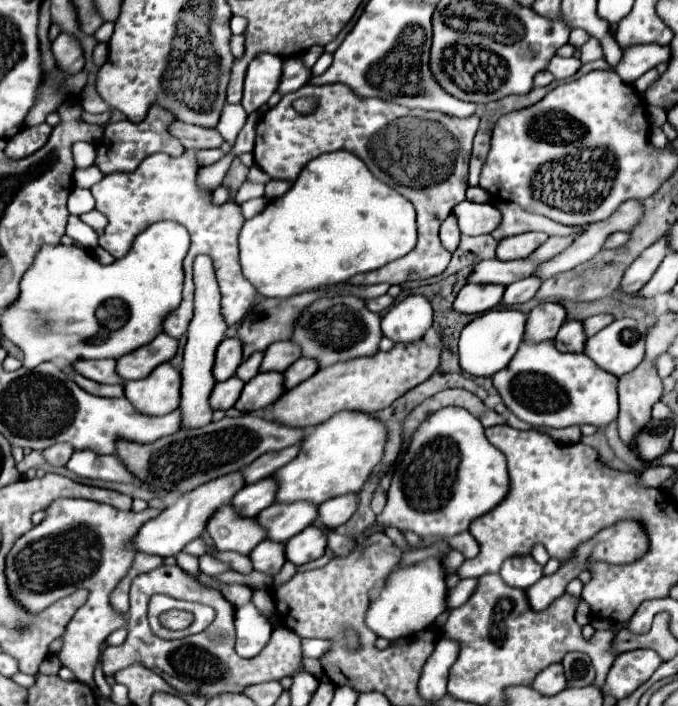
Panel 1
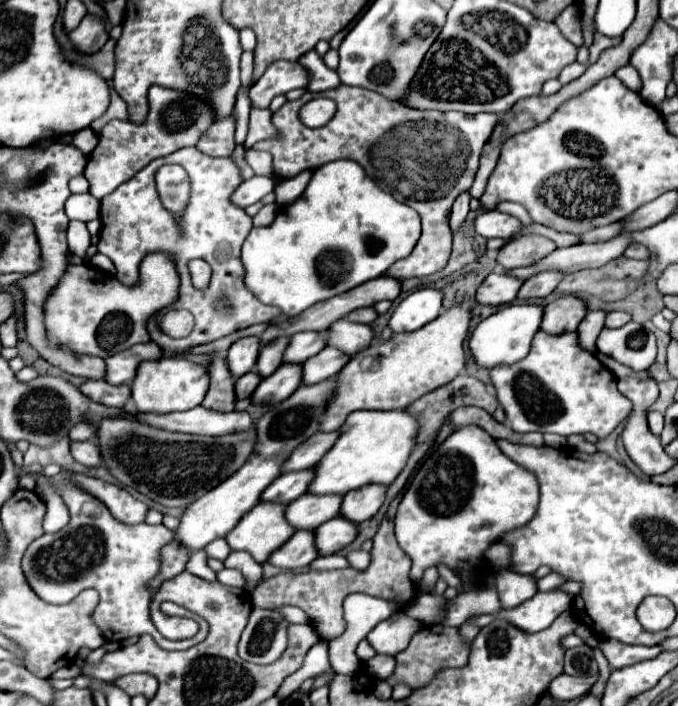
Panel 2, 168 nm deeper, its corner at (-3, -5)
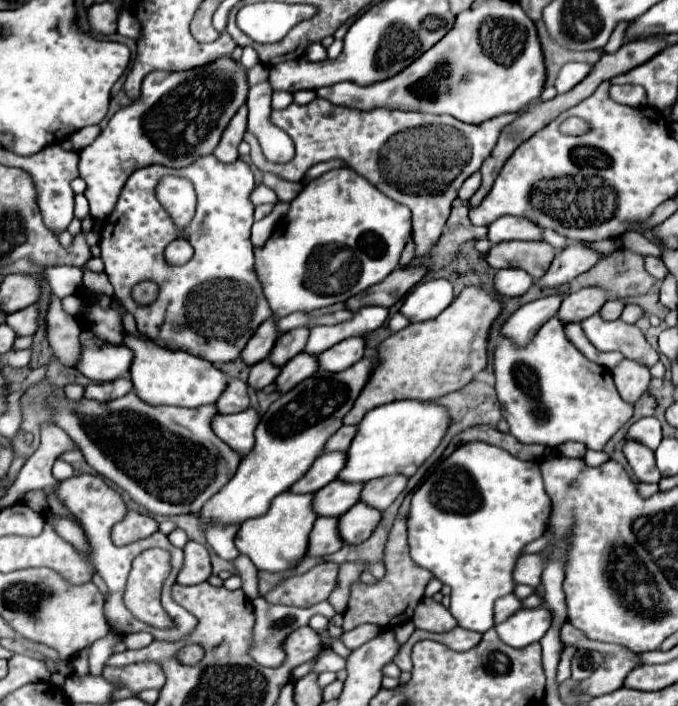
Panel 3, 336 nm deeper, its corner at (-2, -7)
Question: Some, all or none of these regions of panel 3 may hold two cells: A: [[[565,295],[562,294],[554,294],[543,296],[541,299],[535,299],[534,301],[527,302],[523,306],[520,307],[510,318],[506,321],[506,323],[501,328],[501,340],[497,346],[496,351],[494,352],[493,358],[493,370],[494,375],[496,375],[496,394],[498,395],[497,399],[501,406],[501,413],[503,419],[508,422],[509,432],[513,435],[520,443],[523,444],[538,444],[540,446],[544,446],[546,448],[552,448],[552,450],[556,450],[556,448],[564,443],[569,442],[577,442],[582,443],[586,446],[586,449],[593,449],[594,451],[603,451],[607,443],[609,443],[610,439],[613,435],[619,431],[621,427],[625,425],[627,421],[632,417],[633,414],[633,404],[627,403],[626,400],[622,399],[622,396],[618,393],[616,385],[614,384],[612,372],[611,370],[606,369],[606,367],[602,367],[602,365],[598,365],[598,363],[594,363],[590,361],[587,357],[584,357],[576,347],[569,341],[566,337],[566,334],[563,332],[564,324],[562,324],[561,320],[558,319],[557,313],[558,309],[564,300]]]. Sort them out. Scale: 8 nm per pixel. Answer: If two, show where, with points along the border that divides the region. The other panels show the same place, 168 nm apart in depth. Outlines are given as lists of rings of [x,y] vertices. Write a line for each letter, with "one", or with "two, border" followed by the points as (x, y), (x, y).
A: two, border (556, 316), (551, 316), (530, 340), (523, 345), (518, 345), (505, 336), (501, 338)

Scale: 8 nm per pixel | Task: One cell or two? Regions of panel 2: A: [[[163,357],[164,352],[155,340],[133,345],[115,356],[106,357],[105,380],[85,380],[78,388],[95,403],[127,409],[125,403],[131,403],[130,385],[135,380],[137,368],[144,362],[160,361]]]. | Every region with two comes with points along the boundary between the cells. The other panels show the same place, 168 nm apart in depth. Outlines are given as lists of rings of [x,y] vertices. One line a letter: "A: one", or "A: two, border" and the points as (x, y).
A: two, border (105, 380), (111, 384), (129, 385)

